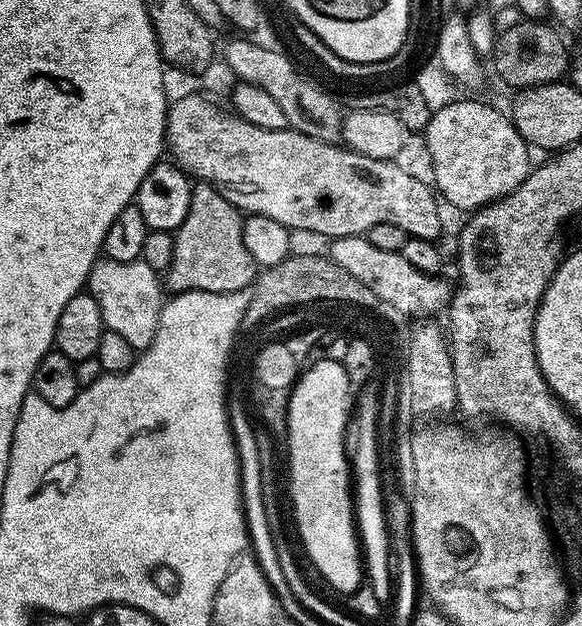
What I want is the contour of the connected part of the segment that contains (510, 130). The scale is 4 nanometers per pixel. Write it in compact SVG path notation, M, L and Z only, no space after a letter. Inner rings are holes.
M457 97L432 112L423 136L431 153L436 190L449 201L461 195L462 212L472 213L510 194L531 172L530 144L517 132L512 118L477 99Z

